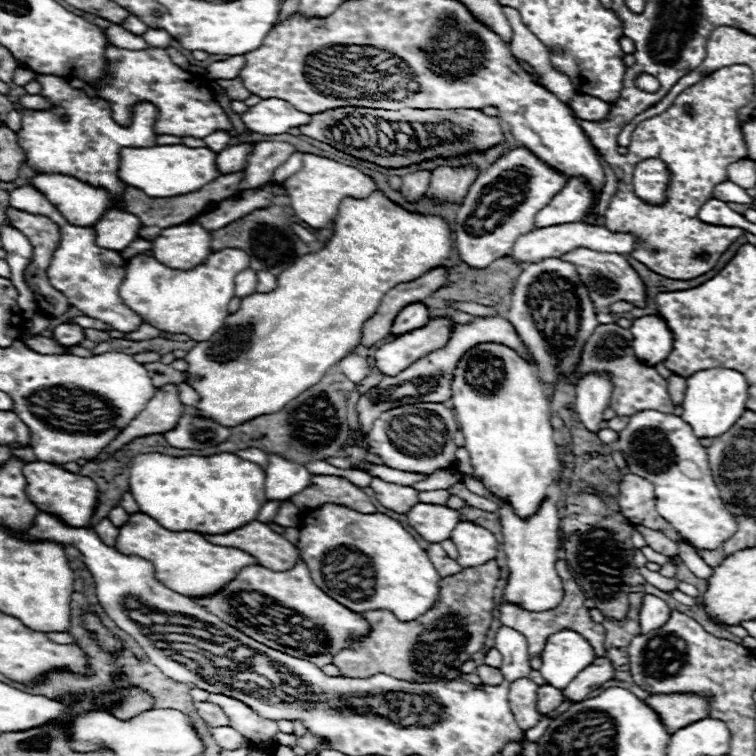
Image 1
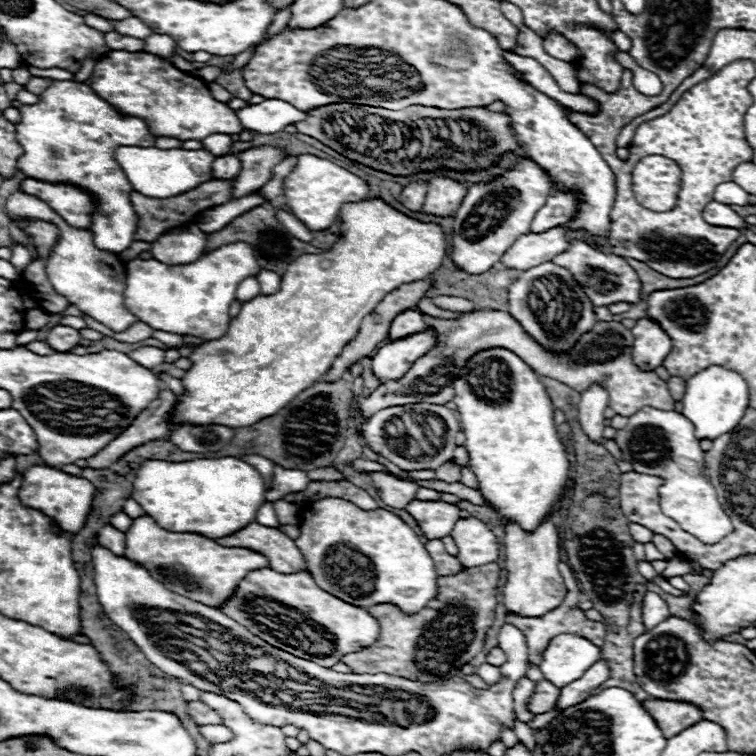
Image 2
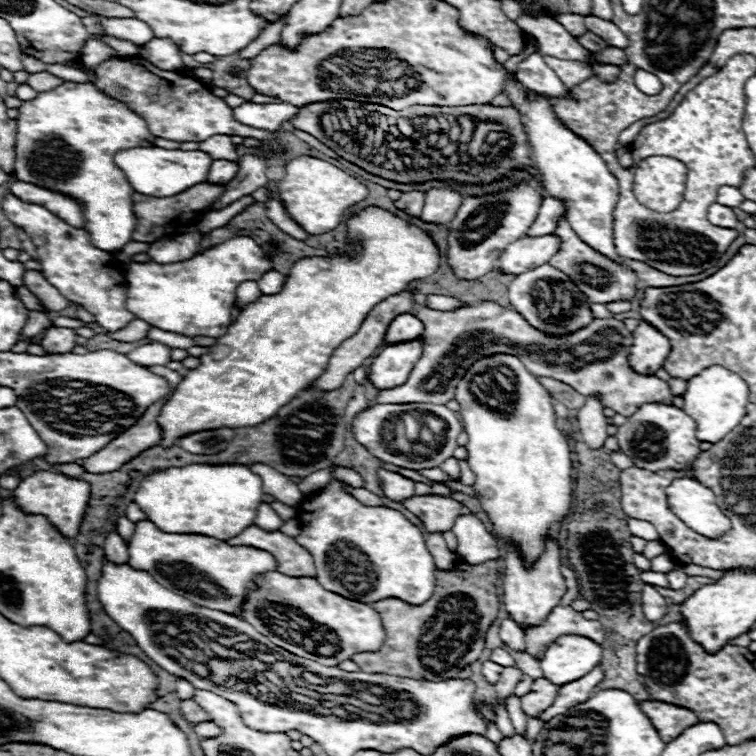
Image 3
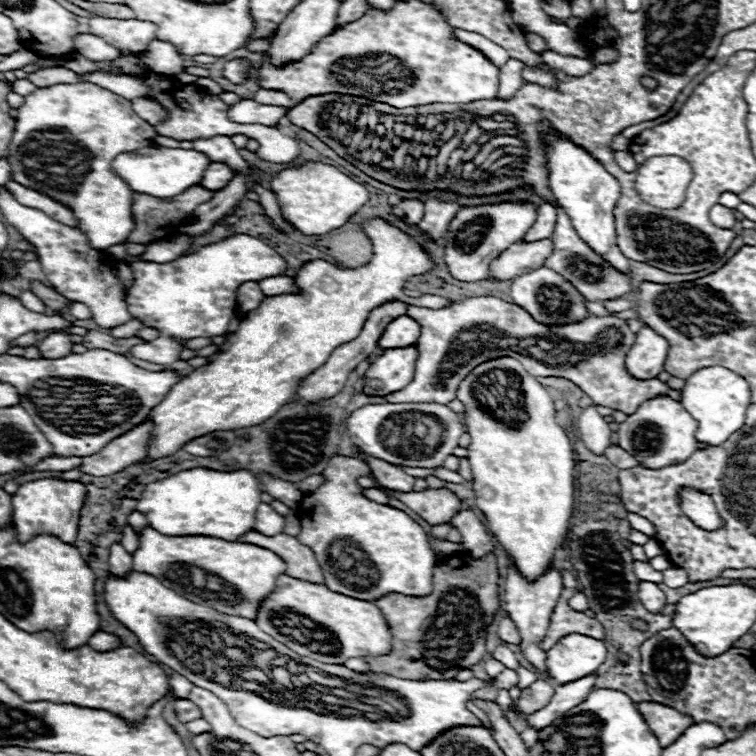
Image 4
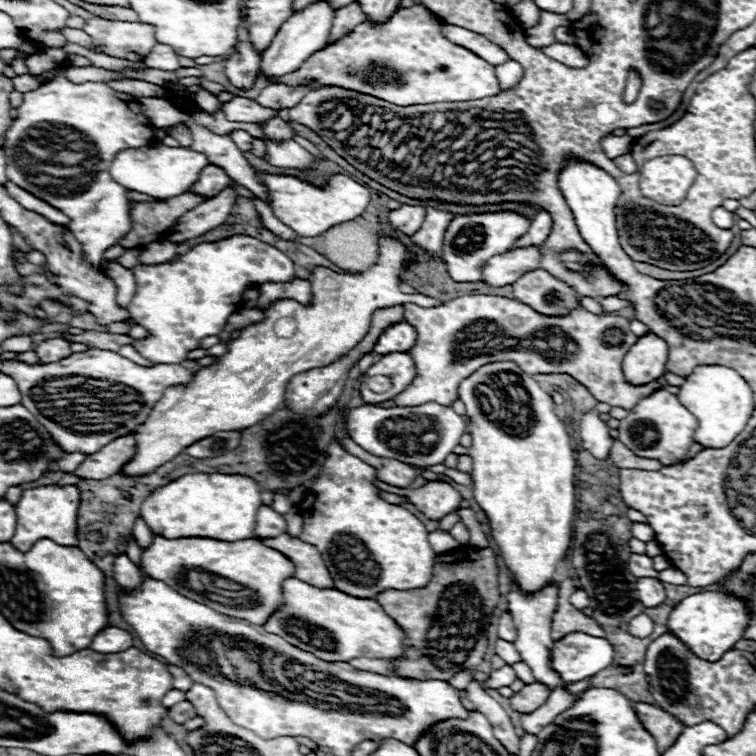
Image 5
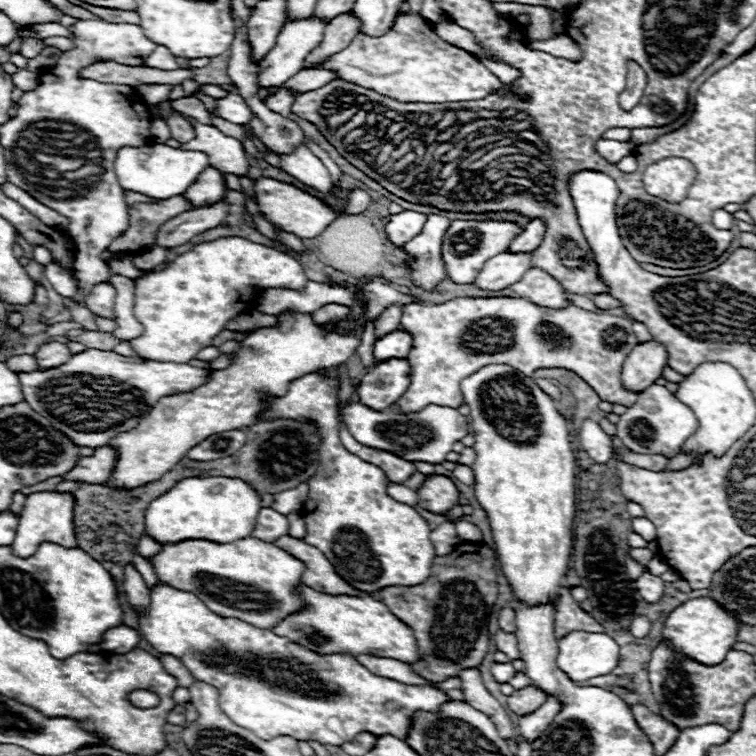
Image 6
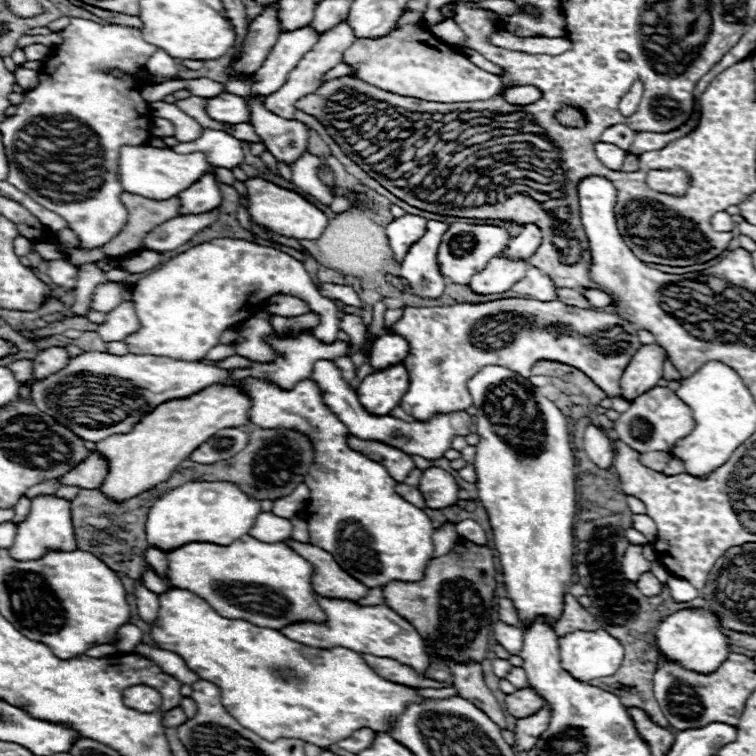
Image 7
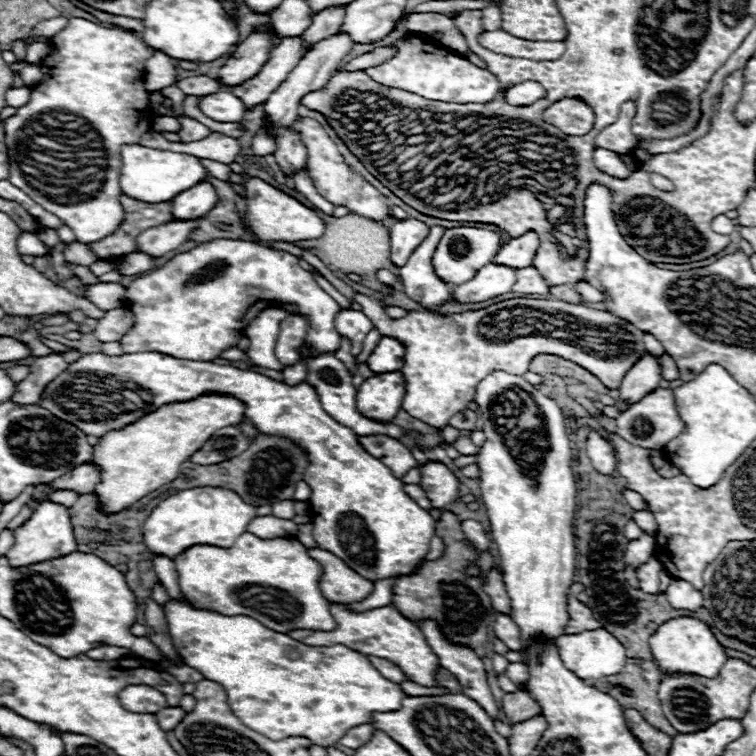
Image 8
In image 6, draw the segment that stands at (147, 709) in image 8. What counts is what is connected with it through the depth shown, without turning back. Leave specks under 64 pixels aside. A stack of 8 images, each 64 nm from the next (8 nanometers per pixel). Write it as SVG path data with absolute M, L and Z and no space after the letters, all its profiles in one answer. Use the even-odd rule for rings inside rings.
M132 692L130 700L132 700L132 704L136 704L140 708L154 708L154 706L158 706L158 696L152 694L152 692Z

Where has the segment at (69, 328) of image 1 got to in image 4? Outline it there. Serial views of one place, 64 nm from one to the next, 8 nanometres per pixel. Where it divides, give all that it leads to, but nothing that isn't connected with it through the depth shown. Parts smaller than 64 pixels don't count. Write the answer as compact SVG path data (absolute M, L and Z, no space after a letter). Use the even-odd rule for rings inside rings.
M52 330L42 342L36 344L42 352L42 358L60 358L72 352L72 340L68 332L62 330Z

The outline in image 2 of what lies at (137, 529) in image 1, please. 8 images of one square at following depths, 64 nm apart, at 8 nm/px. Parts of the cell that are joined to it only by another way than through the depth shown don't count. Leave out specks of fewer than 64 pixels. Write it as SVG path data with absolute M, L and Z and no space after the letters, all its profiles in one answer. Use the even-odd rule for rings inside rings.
M138 516L132 520L132 528L124 532L124 556L144 564L156 580L160 580L168 590L180 592L200 604L218 606L228 600L238 586L238 582L256 568L266 568L268 560L246 548L226 548L216 544L212 538L190 532L168 532L160 528L150 516Z

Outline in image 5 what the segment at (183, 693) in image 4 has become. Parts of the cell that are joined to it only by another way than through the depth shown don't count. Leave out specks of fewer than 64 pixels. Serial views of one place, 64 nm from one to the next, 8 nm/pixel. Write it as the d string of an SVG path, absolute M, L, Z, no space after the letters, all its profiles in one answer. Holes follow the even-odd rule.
M168 666L168 670L174 674L172 678L172 686L176 688L176 690L182 690L182 692L188 692L190 690L190 686L194 684L192 680L190 680L190 676L182 670L182 668L176 668L176 666Z

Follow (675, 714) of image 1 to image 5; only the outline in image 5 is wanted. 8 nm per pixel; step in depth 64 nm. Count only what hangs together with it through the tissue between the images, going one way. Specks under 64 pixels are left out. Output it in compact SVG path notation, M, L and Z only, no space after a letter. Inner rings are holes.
M636 702L634 710L636 710L640 722L644 724L644 728L654 736L660 752L670 748L676 742L676 738L680 736L680 732L684 730L684 724L680 724L680 720L676 720L676 716L672 716L670 712L664 712L662 708L658 708L654 704Z

